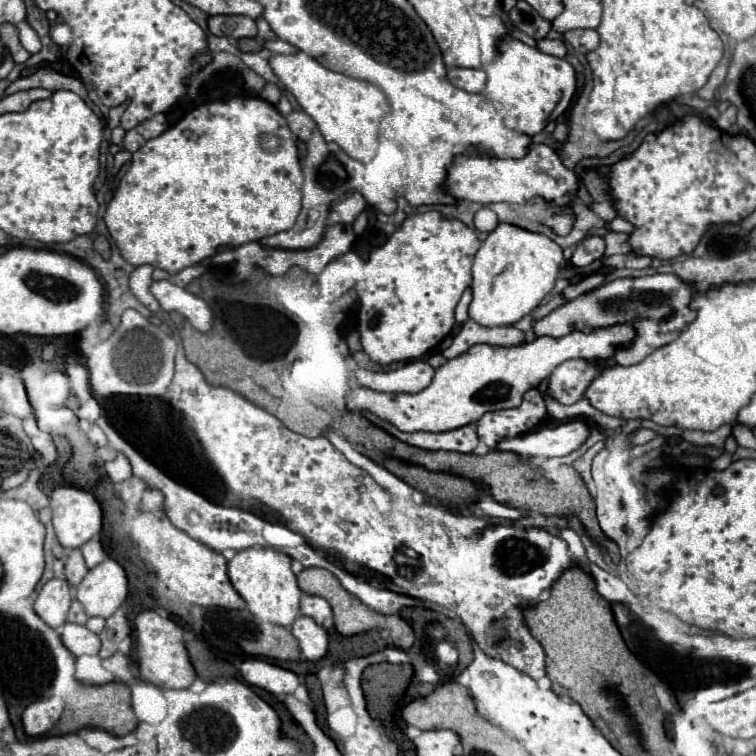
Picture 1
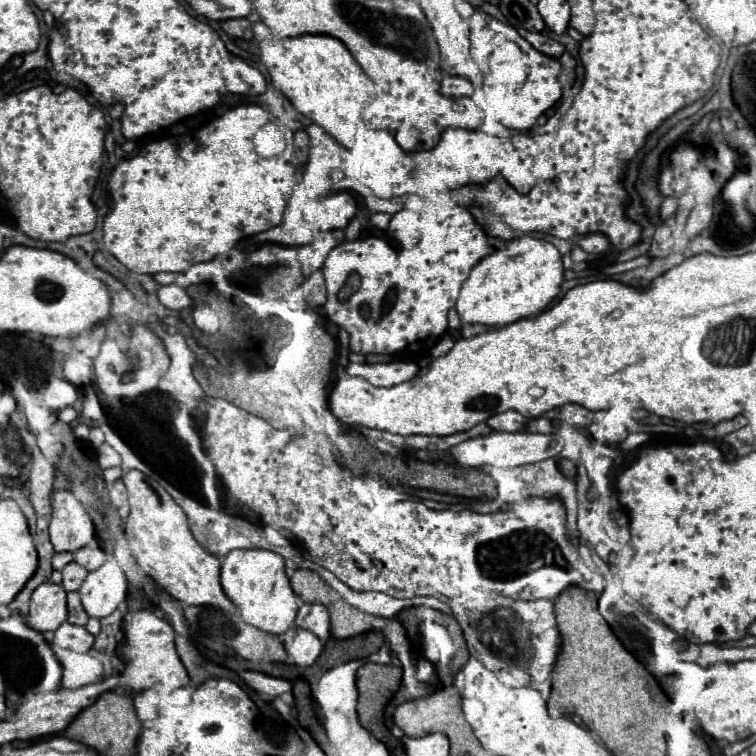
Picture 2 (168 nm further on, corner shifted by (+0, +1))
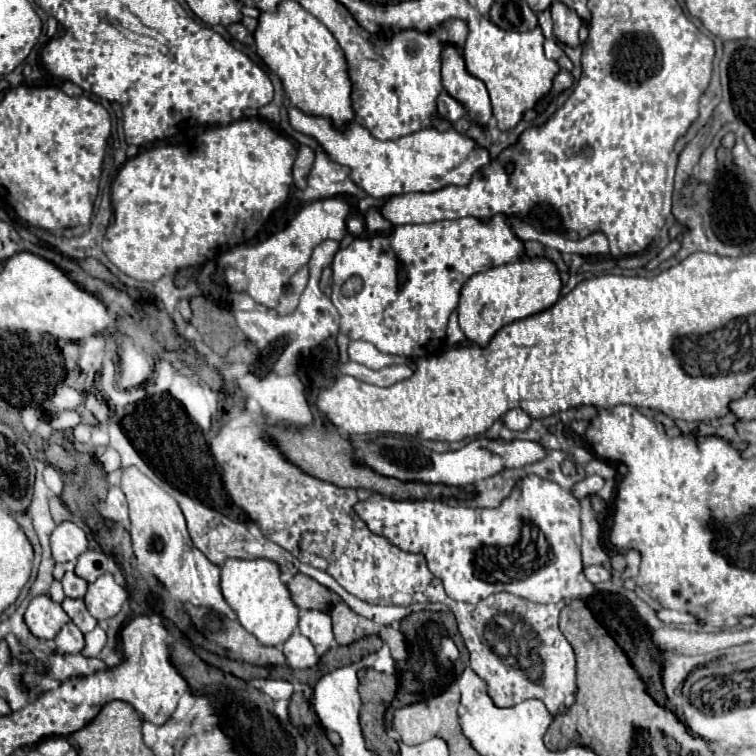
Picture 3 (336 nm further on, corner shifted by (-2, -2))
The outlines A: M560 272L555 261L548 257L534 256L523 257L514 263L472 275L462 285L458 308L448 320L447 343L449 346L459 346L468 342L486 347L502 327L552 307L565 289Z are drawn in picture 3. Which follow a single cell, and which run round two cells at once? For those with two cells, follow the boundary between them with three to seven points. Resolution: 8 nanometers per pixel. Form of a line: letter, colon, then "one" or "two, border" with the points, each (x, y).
A: two, border (456, 311), (458, 326), (466, 341)

